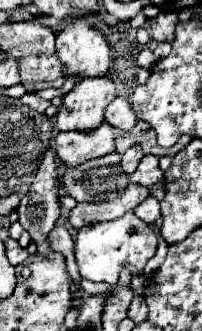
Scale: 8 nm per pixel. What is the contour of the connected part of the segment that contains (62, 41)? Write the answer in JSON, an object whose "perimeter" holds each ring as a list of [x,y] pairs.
{"perimeter":[[[79,18],[63,28],[63,32],[57,36],[57,56],[65,66],[65,76],[79,76],[81,74],[107,74],[109,72],[109,44],[105,36],[91,28],[85,18]]]}

